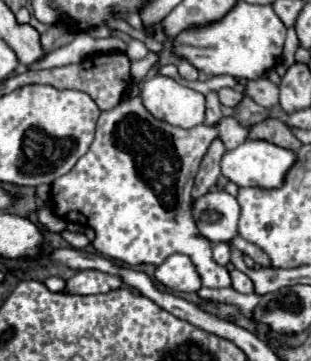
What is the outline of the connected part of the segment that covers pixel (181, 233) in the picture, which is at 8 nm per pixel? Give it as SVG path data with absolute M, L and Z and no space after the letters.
M128 97L114 109L100 113L96 125L96 139L86 151L86 155L78 159L78 163L70 173L58 177L52 183L50 197L54 213L64 221L92 227L96 233L96 239L92 241L94 249L102 255L108 255L110 259L122 261L126 265L142 265L142 263L160 265L172 253L184 253L194 261L204 287L212 289L232 287L228 269L212 261L212 245L208 239L200 235L190 213L190 201L192 201L190 189L194 181L192 179L194 171L198 169L198 163L204 157L208 145L216 137L224 141L226 149L234 149L248 139L248 129L242 127L234 117L224 117L214 127L208 127L204 123L196 125L194 129L174 127L168 125L166 121L158 121L156 117L152 117L142 105L140 97Z

